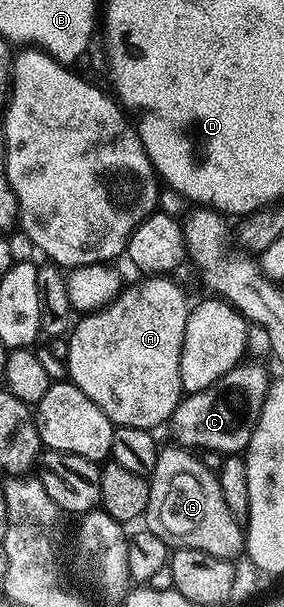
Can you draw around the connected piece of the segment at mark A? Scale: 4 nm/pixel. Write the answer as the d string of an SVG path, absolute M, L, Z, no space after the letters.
M146 275L135 285L127 284L114 300L102 309L96 309L77 318L68 340L68 377L80 387L115 426L140 427L151 431L157 425L165 426L176 411L184 394L180 379L180 355L184 347L184 327L192 308L186 302L186 293L170 275Z

